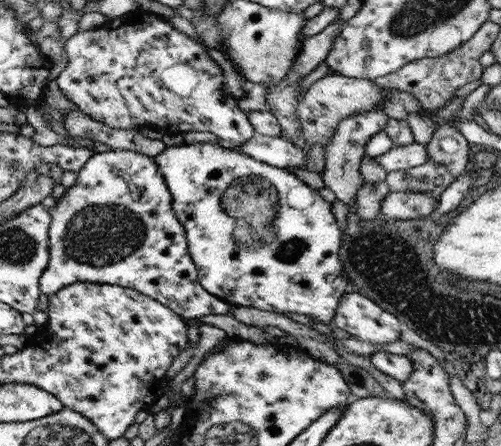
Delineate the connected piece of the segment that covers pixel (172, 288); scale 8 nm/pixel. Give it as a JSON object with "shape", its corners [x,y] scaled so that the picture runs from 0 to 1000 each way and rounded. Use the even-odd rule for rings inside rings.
{"shape":[[[222,334],[216,341],[198,341],[186,345],[162,379],[154,383],[154,404],[142,422],[130,426],[130,435],[112,448],[110,462],[96,469],[100,484],[100,502],[96,511],[96,590],[90,605],[76,626],[78,652],[90,664],[102,664],[122,650],[122,646],[138,641],[138,637],[178,635],[178,637],[218,637],[222,641],[238,641],[275,652],[283,661],[295,664],[311,673],[317,682],[339,691],[349,704],[363,715],[393,715],[395,709],[413,704],[449,706],[457,700],[463,684],[441,677],[433,666],[415,659],[397,639],[393,630],[393,605],[377,567],[373,565],[371,529],[361,502],[347,484],[341,464],[341,437],[333,428],[329,413],[313,381],[313,372],[305,368],[305,352],[285,350],[273,341],[261,341],[248,334]]]}

